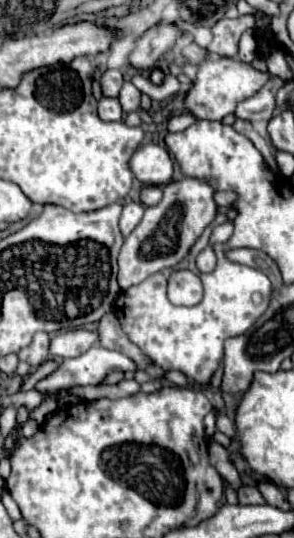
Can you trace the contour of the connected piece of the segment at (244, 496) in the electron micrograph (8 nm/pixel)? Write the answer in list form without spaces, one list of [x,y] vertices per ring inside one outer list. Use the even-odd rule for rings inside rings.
[[[239,486],[237,488],[237,496],[239,496],[239,504],[263,504],[263,496],[255,486]]]

